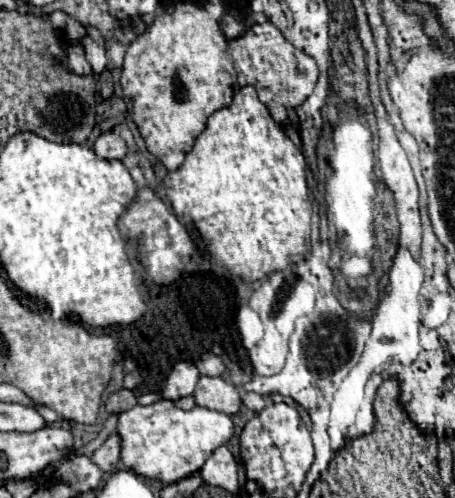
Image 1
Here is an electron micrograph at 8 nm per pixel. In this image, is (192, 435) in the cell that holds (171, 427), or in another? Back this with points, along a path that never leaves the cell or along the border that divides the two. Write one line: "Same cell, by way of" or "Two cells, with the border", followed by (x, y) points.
Same cell, by way of (189, 441)

